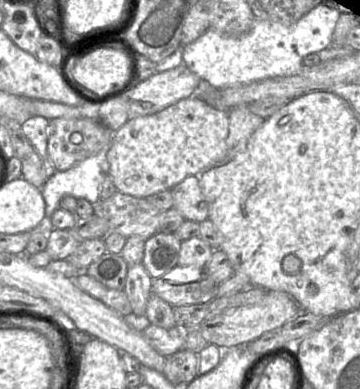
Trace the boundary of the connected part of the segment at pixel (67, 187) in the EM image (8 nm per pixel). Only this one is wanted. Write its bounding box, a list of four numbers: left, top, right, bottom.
[41,143,110,217]

